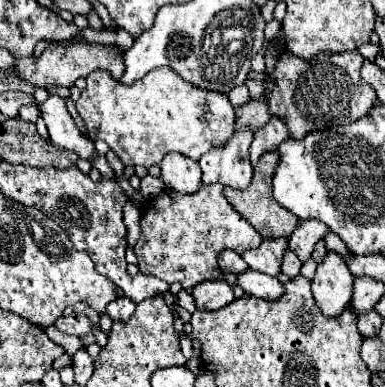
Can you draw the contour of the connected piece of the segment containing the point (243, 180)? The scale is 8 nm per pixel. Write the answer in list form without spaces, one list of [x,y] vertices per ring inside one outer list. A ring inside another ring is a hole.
[[[236,132],[226,146],[212,148],[198,164],[202,168],[202,184],[220,182],[230,188],[248,188],[252,182],[252,166],[248,148],[252,142],[250,132]]]

